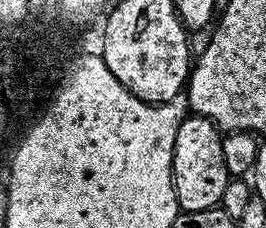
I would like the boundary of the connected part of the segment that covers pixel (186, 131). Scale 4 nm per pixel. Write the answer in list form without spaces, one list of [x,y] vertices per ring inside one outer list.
[[[197,114],[187,115],[176,129],[172,157],[173,185],[182,212],[216,208],[223,197],[230,175],[223,160],[222,134],[213,121]]]

